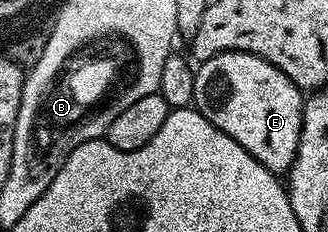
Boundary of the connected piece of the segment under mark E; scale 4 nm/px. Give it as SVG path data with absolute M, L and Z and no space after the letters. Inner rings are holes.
M230 50L198 63L193 84L194 109L218 130L233 136L276 176L291 169L301 140L304 91L259 54Z

